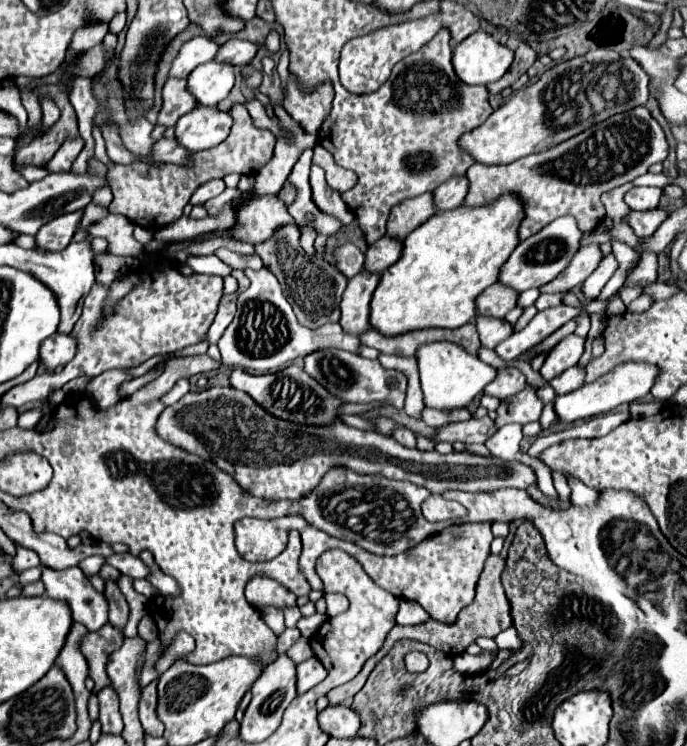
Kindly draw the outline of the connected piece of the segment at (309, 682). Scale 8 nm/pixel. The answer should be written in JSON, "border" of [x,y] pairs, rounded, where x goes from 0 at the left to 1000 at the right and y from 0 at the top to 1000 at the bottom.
{"border":[[[451,881],[448,886],[434,891],[434,929],[445,929],[472,910],[475,910],[475,897],[460,881]]]}

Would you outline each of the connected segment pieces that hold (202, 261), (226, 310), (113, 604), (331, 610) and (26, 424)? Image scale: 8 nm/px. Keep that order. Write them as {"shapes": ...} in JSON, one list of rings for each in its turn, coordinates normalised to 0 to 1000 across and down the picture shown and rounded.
{"shapes":[[[[313,342],[279,343],[271,350],[284,366],[317,369],[325,371],[325,351]]],[[[338,393],[338,395],[326,395],[320,409],[317,409],[317,420],[314,420],[314,428],[303,444],[303,457],[306,460],[317,460],[317,454],[323,452],[326,441],[335,436],[341,420],[344,420],[344,398],[346,393]]],[[[154,779],[151,782],[151,798],[157,800],[157,811],[160,811],[160,835],[169,835],[169,840],[180,843],[183,832],[186,832],[186,808],[180,803],[180,798],[172,790],[169,779]]],[[[477,795],[475,808],[477,808],[477,824],[480,827],[486,827],[492,822],[501,822],[509,814],[507,800],[504,798],[489,798],[489,795]]],[[[60,546],[28,556],[25,570],[32,575],[49,575],[61,560]]]]}

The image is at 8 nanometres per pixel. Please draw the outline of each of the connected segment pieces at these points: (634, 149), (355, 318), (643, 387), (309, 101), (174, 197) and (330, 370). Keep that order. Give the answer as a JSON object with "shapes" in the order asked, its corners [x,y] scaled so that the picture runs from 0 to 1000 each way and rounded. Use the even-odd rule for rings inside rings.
{"shapes":[[[[926,143],[868,165],[798,202],[754,213],[751,218],[690,218],[681,227],[684,256],[678,261],[678,275],[707,275],[734,256],[751,256],[766,280],[766,294],[757,302],[757,323],[769,320],[818,288],[833,288],[850,312],[862,312],[862,307],[868,307],[868,302],[873,302],[882,291],[873,261],[923,243],[929,235],[937,235],[946,221],[964,218],[969,208],[972,189],[967,173],[940,143]]],[[[536,363],[507,377],[495,403],[495,436],[501,438],[501,444],[512,449],[524,449],[539,438],[536,433],[539,401],[550,377],[553,377],[553,369],[536,366]]],[[[902,487],[900,492],[894,492],[891,497],[879,500],[876,505],[870,505],[862,513],[853,513],[847,519],[841,519],[833,527],[815,529],[806,538],[806,548],[812,556],[815,567],[833,567],[841,562],[853,562],[853,559],[865,559],[865,556],[876,556],[885,554],[891,548],[897,548],[905,540],[920,540],[929,538],[934,532],[940,532],[949,521],[949,516],[958,508],[958,492],[949,487]]],[[[422,101],[416,130],[413,130],[413,146],[437,170],[460,181],[480,141],[483,141],[483,114],[480,111],[466,114],[457,125],[437,125],[437,119],[431,117],[431,109]]],[[[341,141],[335,149],[341,157],[341,170],[332,186],[326,186],[320,194],[309,200],[288,202],[274,224],[250,221],[250,218],[245,218],[245,224],[210,224],[210,218],[166,221],[157,235],[163,240],[163,261],[166,261],[163,272],[157,275],[157,283],[169,288],[180,288],[195,302],[204,302],[215,310],[227,310],[253,299],[265,288],[268,275],[274,275],[279,259],[294,245],[306,240],[329,237],[335,232],[373,235],[396,213],[402,186],[393,176],[376,173],[367,165],[355,141]]],[[[463,468],[443,479],[443,497],[460,508],[469,519],[483,524],[492,532],[501,532],[504,540],[539,540],[539,538],[565,538],[574,546],[588,546],[591,529],[591,505],[582,497],[568,497],[553,489],[553,484],[539,484],[524,476],[512,476],[495,468]]]]}

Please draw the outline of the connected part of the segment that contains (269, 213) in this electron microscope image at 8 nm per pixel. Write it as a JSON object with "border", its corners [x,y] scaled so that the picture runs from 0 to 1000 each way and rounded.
{"border":[[[387,261],[387,264],[361,267],[349,277],[344,302],[341,302],[341,315],[332,312],[332,307],[326,307],[326,310],[303,312],[303,318],[335,315],[335,318],[358,323],[358,326],[378,326],[378,323],[396,318],[396,310],[402,310],[402,304],[408,304],[413,299],[428,299],[428,294],[416,283],[413,272],[408,272],[408,267],[402,267],[402,261]]]}

